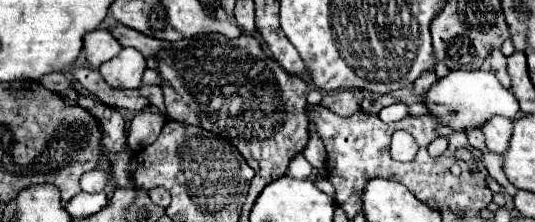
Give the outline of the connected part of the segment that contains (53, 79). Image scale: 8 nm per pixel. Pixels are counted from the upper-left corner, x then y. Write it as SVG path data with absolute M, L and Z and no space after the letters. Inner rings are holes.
M49 73L49 75L43 75L39 79L39 83L51 91L57 91L59 95L65 93L67 89L71 89L71 81L63 75L63 73Z

